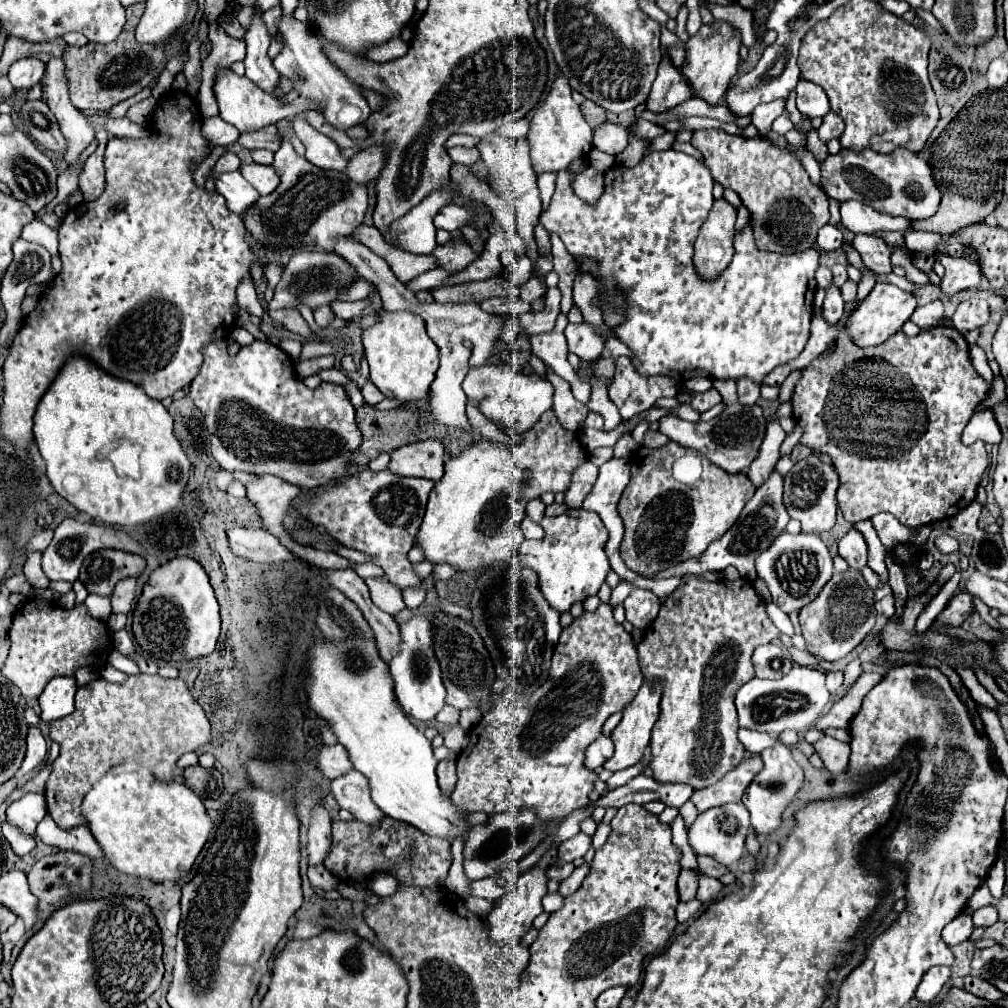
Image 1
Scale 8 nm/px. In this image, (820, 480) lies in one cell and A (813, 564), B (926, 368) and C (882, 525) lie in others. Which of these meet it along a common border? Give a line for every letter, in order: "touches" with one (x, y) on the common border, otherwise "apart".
A: touches (810, 533)
B: touches (838, 482)
C: apart

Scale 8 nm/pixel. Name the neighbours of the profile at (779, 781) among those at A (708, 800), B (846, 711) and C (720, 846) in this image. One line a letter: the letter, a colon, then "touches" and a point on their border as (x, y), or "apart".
A: touches (753, 777)
B: apart
C: touches (748, 813)

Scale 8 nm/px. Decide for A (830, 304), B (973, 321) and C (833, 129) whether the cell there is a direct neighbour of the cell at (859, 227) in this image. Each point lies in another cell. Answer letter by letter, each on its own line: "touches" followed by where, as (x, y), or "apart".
A: apart
B: apart
C: apart

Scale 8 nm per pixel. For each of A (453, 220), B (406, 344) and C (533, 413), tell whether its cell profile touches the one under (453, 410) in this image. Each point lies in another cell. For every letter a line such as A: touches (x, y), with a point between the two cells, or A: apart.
A: apart
B: touches (434, 375)
C: touches (462, 383)

